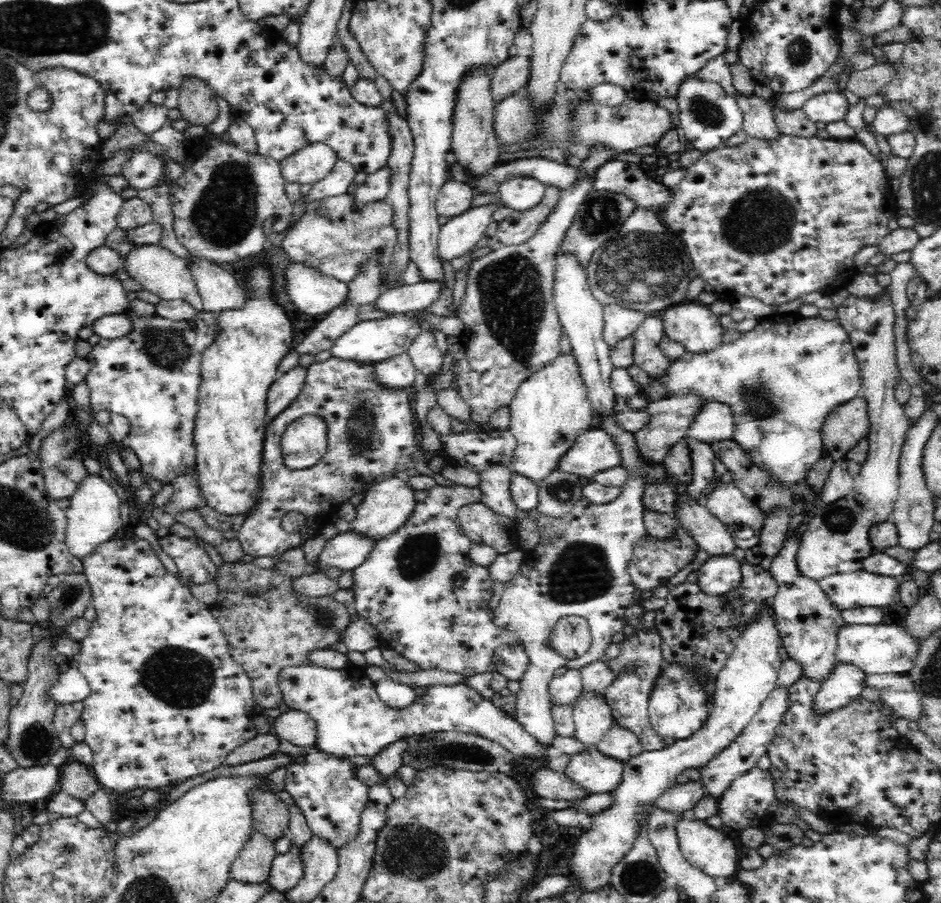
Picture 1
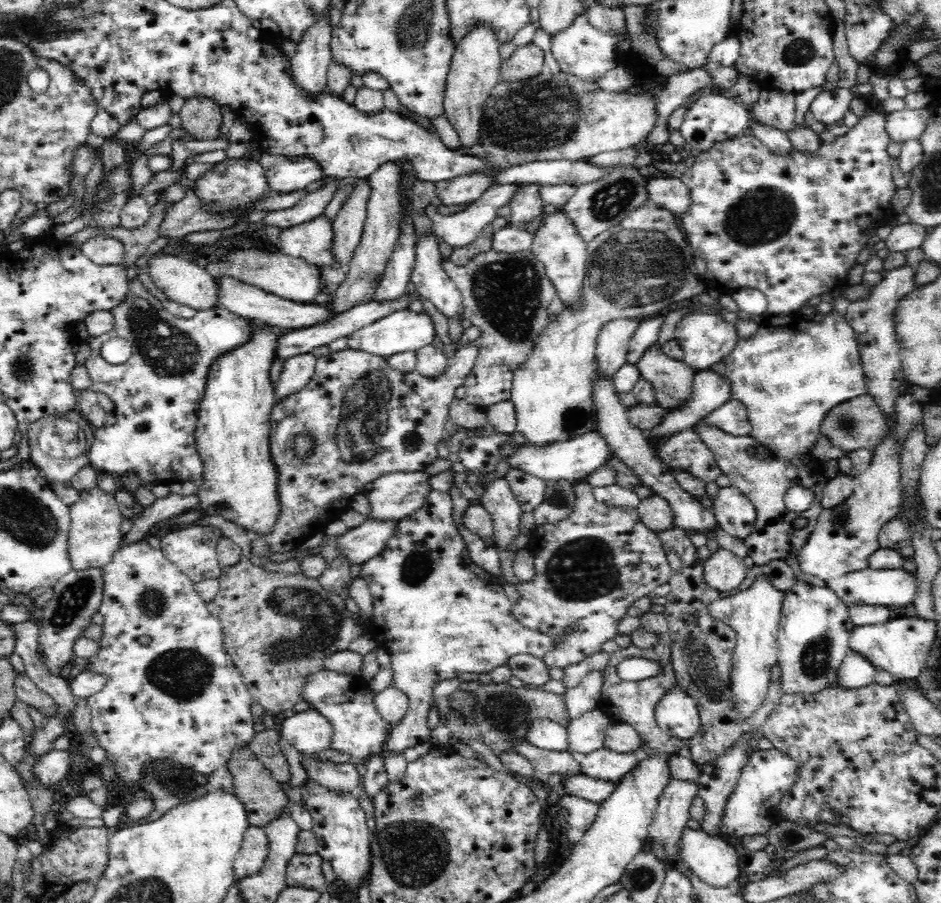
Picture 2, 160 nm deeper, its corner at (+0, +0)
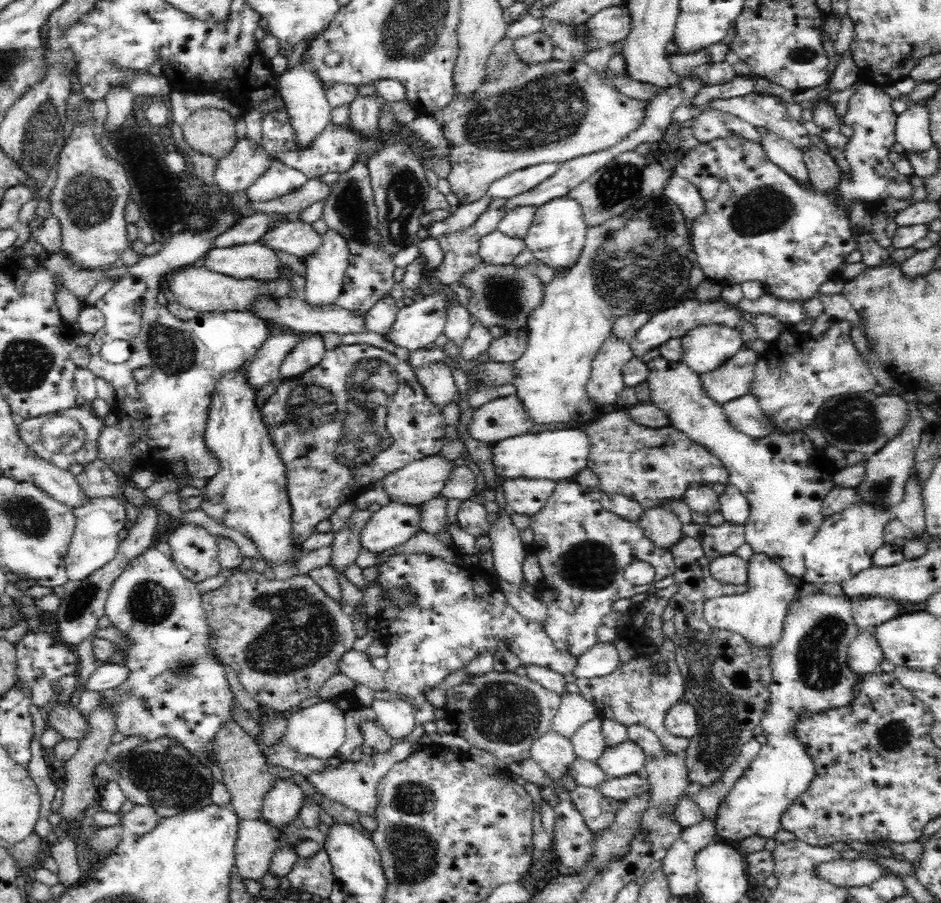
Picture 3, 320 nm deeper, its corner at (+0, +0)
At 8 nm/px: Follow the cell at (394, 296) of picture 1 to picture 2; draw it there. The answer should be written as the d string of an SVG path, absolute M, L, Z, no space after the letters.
M406 291L398 300L386 300L384 302L376 302L375 300L368 301L354 308L349 308L345 313L334 315L330 320L317 324L316 326L310 326L308 328L294 329L286 334L278 335L278 350L276 352L276 360L284 360L292 358L292 356L298 356L299 354L310 353L314 348L329 345L331 342L341 338L342 336L349 336L356 330L362 329L368 324L380 320L388 313L396 312L408 308L410 300L415 300L413 297L408 297Z

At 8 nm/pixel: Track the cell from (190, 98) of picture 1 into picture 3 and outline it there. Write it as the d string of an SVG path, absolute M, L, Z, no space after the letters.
M198 108L181 126L184 141L196 152L213 156L219 161L230 154L230 150L239 142L235 121L235 118L220 108Z

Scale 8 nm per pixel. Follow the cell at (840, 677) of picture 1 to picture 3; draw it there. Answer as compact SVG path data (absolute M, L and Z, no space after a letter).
M872 627L860 631L849 644L848 665L852 671L864 676L870 673L882 673L880 662L884 660L878 641L874 640Z

